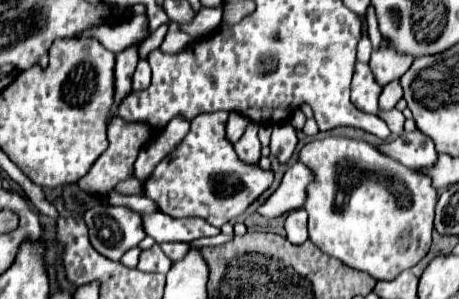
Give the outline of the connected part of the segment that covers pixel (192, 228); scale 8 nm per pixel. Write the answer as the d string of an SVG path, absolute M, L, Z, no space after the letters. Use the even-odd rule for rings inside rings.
M158 213L158 215L142 215L142 221L144 221L146 235L154 237L156 243L164 243L164 241L190 243L190 241L194 241L198 237L218 235L220 233L218 227L212 227L202 217L174 219L170 215L166 215L166 213Z

